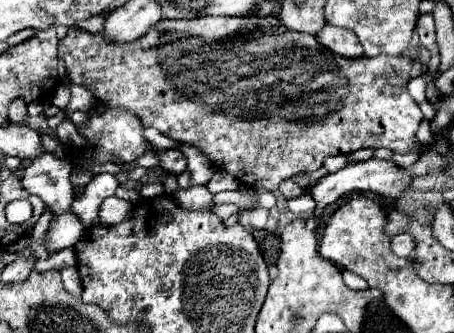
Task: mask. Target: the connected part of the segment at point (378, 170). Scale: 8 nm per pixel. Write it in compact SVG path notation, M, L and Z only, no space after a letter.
M371 158L367 162L357 162L357 164L347 164L345 168L341 168L339 172L335 174L327 174L323 176L317 184L313 184L311 188L303 190L303 194L309 194L316 202L316 209L314 212L316 223L321 222L322 212L331 202L339 200L341 196L349 194L349 192L363 192L363 190L369 190L369 192L375 192L375 194L381 194L381 196L389 196L389 198L399 198L401 192L407 190L407 184L409 184L409 178L407 178L407 172L399 166L395 166L393 162L387 162L387 160L377 160L377 158Z

